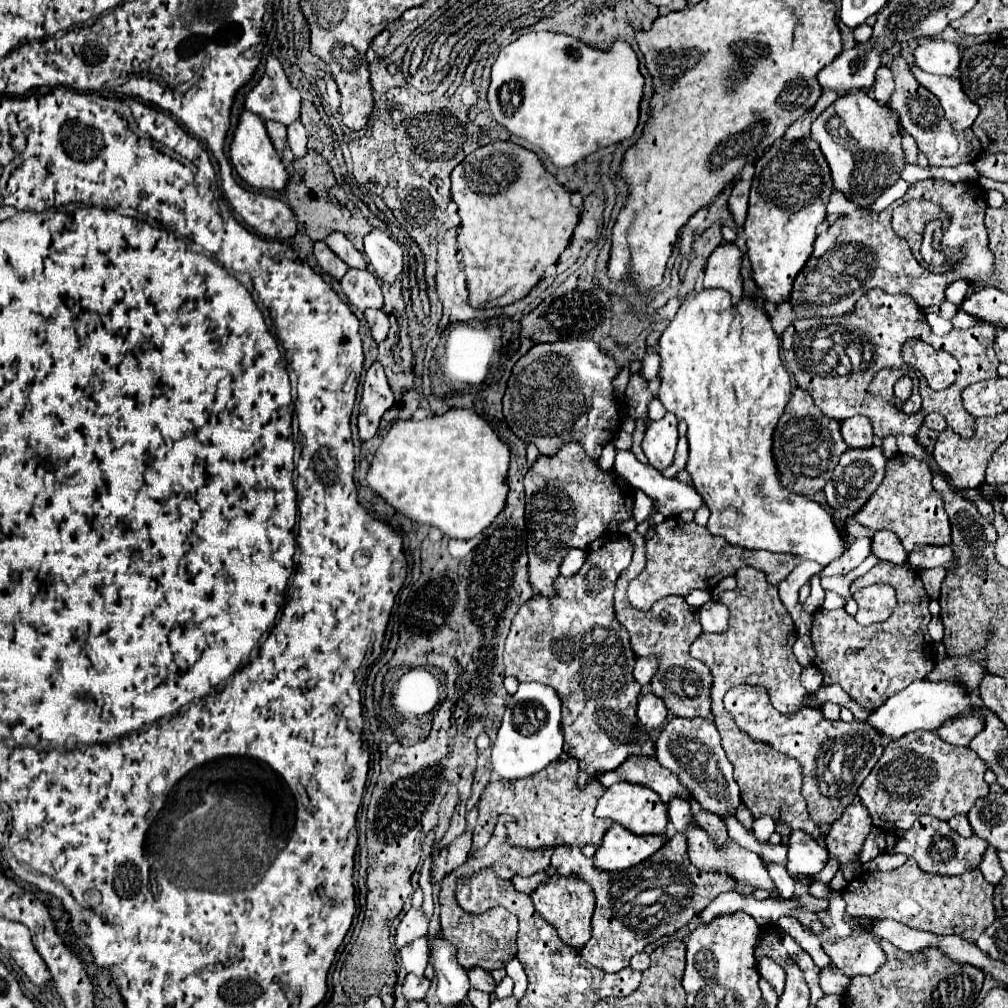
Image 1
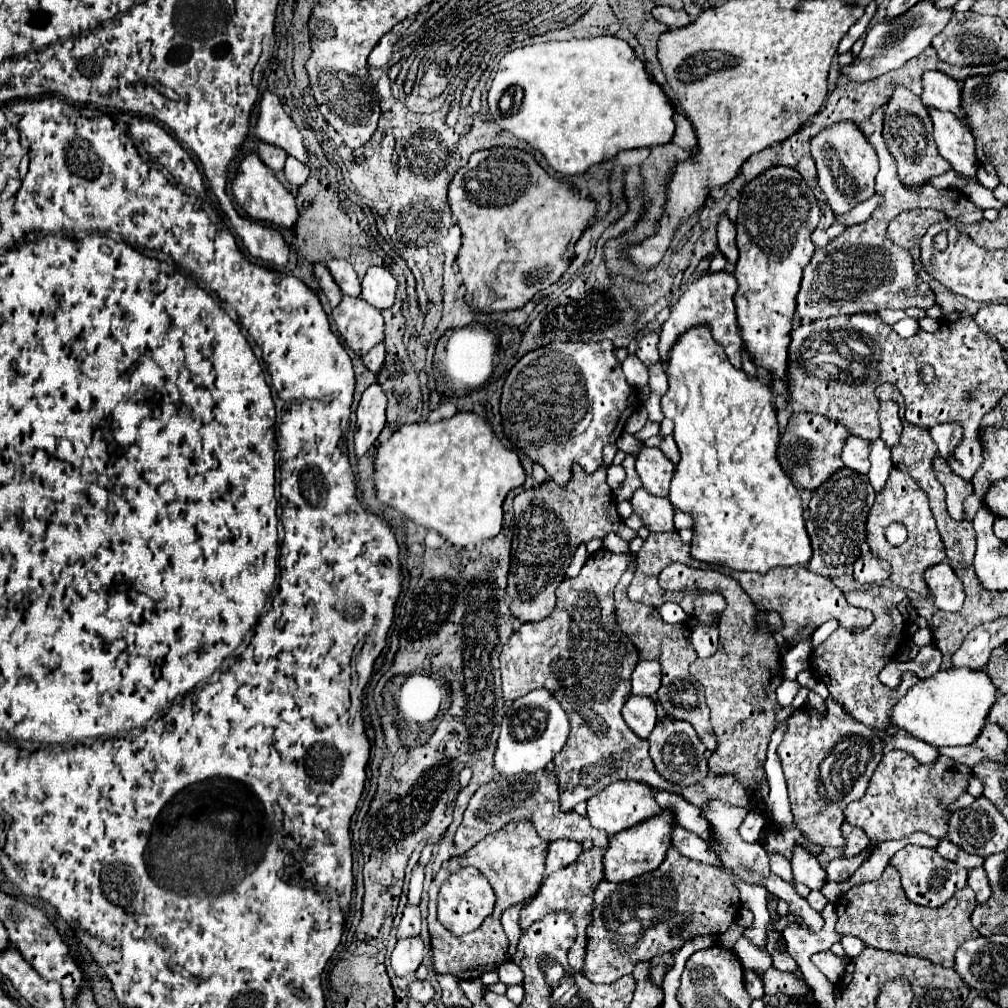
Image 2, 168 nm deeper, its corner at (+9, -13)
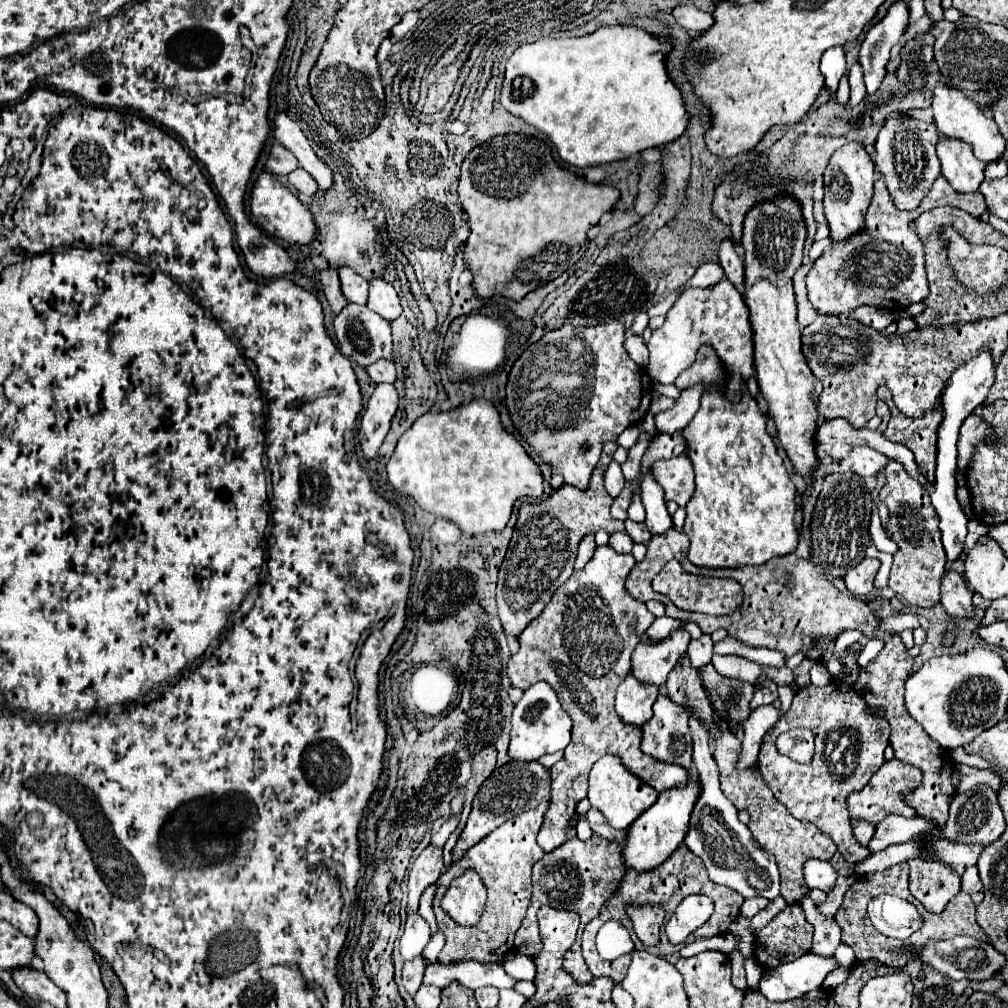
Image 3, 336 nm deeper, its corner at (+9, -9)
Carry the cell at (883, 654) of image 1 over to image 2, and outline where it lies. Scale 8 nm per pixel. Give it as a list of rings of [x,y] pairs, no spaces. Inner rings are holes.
[[[873,585],[873,587],[867,587],[865,591],[851,591],[847,593],[847,601],[853,603],[853,605],[871,605],[871,611],[873,611],[873,617],[875,621],[867,627],[867,631],[863,631],[861,635],[853,635],[851,631],[847,629],[837,629],[829,635],[829,639],[819,645],[817,649],[813,649],[811,657],[809,657],[809,669],[813,673],[813,677],[817,677],[821,683],[827,685],[831,697],[837,701],[837,703],[843,703],[843,707],[847,707],[847,711],[851,713],[851,717],[855,717],[859,723],[871,727],[871,729],[887,729],[889,723],[891,723],[891,709],[893,705],[897,703],[899,697],[903,697],[907,693],[907,689],[911,685],[915,685],[919,681],[919,677],[915,673],[905,673],[901,677],[901,685],[891,691],[887,689],[883,683],[879,683],[879,671],[889,663],[889,661],[895,661],[895,655],[899,653],[901,649],[901,643],[905,639],[907,643],[907,635],[905,635],[905,619],[903,615],[897,611],[897,603],[905,599],[905,591],[897,589],[897,587],[891,587],[891,585]]]

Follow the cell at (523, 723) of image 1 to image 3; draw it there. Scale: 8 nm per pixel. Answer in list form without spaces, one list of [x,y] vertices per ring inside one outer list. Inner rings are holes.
[[[543,681],[523,691],[521,701],[513,709],[511,725],[509,757],[515,761],[537,761],[547,753],[563,751],[571,741],[571,717],[567,715],[567,711],[563,711],[551,685]]]

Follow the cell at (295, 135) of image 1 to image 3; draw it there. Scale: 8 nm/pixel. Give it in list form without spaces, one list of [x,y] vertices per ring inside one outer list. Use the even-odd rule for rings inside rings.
[[[297,167],[295,171],[291,171],[289,183],[291,183],[297,191],[301,191],[301,193],[305,193],[305,195],[313,195],[313,193],[317,191],[315,179],[311,179],[311,175],[309,175],[307,171],[303,171],[303,167]]]

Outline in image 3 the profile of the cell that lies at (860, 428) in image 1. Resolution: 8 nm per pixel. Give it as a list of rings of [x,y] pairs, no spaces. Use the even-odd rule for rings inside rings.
[[[855,447],[851,451],[851,463],[853,463],[853,471],[859,477],[873,477],[879,471],[883,471],[883,467],[887,465],[887,457],[879,455],[879,451],[871,447]]]

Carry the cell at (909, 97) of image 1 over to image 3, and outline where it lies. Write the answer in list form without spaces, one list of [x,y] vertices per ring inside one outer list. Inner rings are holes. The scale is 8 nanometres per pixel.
[[[893,113],[881,127],[875,143],[877,149],[875,165],[879,173],[883,173],[893,203],[899,209],[905,211],[915,209],[921,203],[921,199],[931,191],[935,179],[941,175],[941,165],[935,155],[937,139],[939,139],[937,127],[911,113]]]

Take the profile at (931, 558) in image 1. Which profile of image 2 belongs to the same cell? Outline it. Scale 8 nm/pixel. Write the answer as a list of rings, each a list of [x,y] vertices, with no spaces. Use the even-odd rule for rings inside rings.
[[[947,561],[929,567],[925,571],[925,579],[927,579],[927,587],[935,599],[935,605],[943,611],[959,611],[959,607],[963,607],[965,601],[965,593],[963,593],[963,583],[959,581],[959,577],[955,575],[955,571],[951,569],[951,565]]]

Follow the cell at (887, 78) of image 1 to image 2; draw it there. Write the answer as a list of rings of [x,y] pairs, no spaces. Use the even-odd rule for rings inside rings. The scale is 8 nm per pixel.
[[[883,107],[877,109],[871,117],[877,125],[877,131],[869,137],[877,157],[879,157],[879,173],[875,179],[875,189],[881,189],[883,203],[871,213],[865,223],[847,227],[835,241],[827,247],[817,249],[813,259],[803,271],[801,291],[797,295],[797,313],[803,319],[827,319],[833,315],[855,315],[855,313],[877,313],[879,309],[929,309],[935,303],[935,295],[931,287],[921,281],[913,269],[911,255],[887,239],[887,225],[899,213],[907,209],[937,209],[945,213],[959,225],[971,225],[983,219],[983,209],[973,205],[971,199],[959,189],[937,189],[933,185],[907,189],[899,183],[895,175],[895,159],[887,151],[887,145],[881,137],[881,121],[883,121]]]

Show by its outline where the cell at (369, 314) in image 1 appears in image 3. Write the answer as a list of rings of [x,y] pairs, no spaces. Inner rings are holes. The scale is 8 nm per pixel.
[[[377,359],[367,367],[367,373],[375,383],[393,383],[395,381],[395,365],[387,359]]]

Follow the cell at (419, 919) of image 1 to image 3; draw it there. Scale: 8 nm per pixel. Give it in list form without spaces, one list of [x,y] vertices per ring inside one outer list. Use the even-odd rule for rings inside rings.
[[[425,847],[419,857],[415,859],[411,871],[409,871],[409,903],[407,903],[407,911],[415,913],[419,909],[419,899],[425,891],[425,887],[429,887],[443,869],[443,855],[441,849],[433,849],[433,847]]]

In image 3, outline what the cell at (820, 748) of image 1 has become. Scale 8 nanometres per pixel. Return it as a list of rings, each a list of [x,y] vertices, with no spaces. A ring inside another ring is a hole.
[[[833,681],[825,687],[809,685],[795,693],[791,709],[781,717],[777,727],[767,733],[759,751],[759,765],[765,783],[789,813],[799,821],[813,823],[835,841],[839,853],[849,863],[857,863],[859,859],[865,859],[869,851],[859,845],[851,833],[845,801],[851,793],[861,791],[871,775],[883,765],[883,751],[887,745],[889,723],[867,715],[867,703],[855,689]],[[795,727],[805,727],[815,733],[815,755],[811,763],[795,763],[775,747],[775,739]]]

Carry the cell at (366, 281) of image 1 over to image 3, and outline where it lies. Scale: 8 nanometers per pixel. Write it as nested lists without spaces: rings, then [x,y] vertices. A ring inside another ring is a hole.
[[[347,303],[347,307],[335,317],[333,325],[335,325],[335,337],[337,337],[337,345],[341,353],[351,357],[351,361],[359,363],[361,367],[367,367],[381,357],[391,359],[391,323],[381,319],[369,307]]]

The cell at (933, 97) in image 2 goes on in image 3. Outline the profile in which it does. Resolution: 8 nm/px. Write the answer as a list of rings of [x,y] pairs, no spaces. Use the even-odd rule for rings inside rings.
[[[937,83],[935,95],[933,95],[933,113],[935,113],[935,125],[937,129],[947,137],[957,137],[969,145],[973,145],[975,157],[991,163],[1001,157],[1005,149],[1005,139],[997,129],[997,123],[967,95],[963,95],[961,89],[955,89],[947,83]]]

